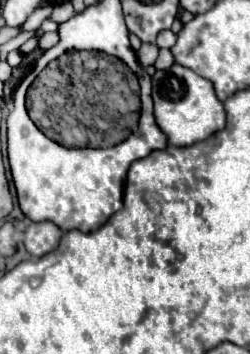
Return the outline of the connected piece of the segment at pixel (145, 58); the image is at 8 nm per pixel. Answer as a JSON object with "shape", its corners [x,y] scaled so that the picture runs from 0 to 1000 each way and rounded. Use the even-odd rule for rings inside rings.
{"shape":[[[572,124],[572,130],[556,136],[556,147],[548,147],[548,164],[556,164],[564,186],[580,192],[580,186],[620,181],[620,169],[628,169],[628,147],[636,147],[636,136],[628,136],[620,124]]]}

